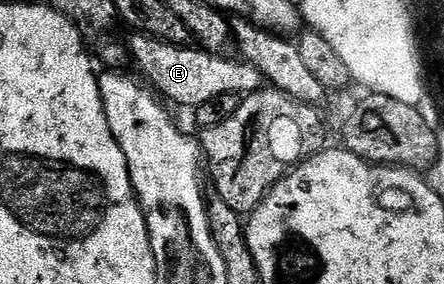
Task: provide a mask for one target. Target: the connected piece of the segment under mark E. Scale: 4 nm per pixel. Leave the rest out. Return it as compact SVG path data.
M145 33L131 36L128 42L129 58L142 70L141 78L171 104L179 103L182 107L193 109L204 105L204 101L212 101L212 97L220 97L220 93L245 97L263 90L262 74L250 63L237 58L225 59L225 54L199 49L194 45L179 45L166 37Z

